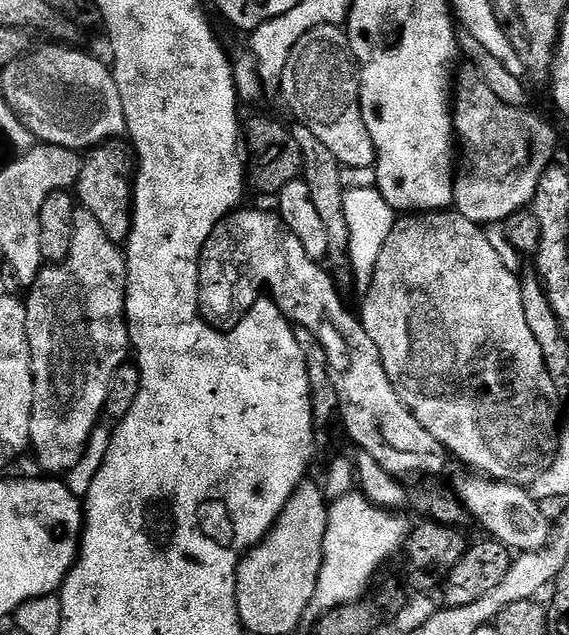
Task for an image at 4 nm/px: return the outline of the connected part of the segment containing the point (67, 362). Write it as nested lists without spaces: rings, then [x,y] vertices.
[[[79,208],[74,215],[74,230],[72,231],[72,247],[68,255],[57,263],[47,264],[38,272],[38,278],[29,286],[25,294],[24,304],[26,307],[26,334],[30,344],[30,366],[34,376],[34,398],[32,399],[32,419],[30,420],[30,449],[38,460],[38,465],[46,475],[65,475],[70,472],[76,463],[80,463],[80,455],[84,455],[88,439],[92,431],[103,420],[108,399],[108,387],[112,387],[112,375],[121,365],[127,364],[131,356],[130,332],[126,326],[126,258],[123,250],[108,235],[104,235],[104,227],[86,209]]]

